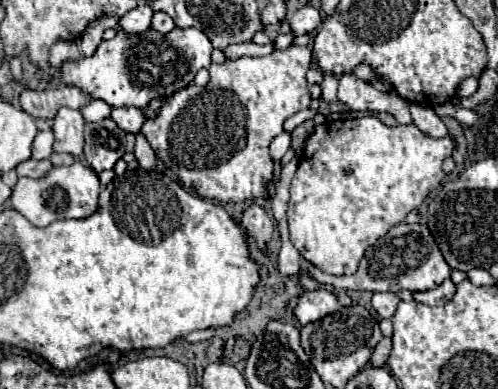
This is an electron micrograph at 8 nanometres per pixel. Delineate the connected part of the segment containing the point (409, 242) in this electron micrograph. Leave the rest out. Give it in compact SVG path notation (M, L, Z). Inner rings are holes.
M294 155L294 159L282 167L282 175L280 175L280 181L276 185L276 195L272 197L272 215L278 221L280 235L282 235L282 249L280 249L280 255L278 255L278 271L282 275L292 275L292 277L310 275L310 277L314 277L314 281L318 281L322 285L332 285L332 287L336 285L336 287L346 289L346 291L366 291L368 289L368 291L396 291L396 293L402 291L402 289L408 289L408 291L436 289L444 279L450 277L450 267L446 265L446 261L444 261L434 237L430 235L428 227L422 225L422 223L414 223L414 225L400 223L400 225L392 227L384 237L380 237L376 241L376 245L366 249L358 271L350 277L334 277L334 275L322 273L318 267L310 265L290 243L288 229L286 229L288 187L290 187L290 179L296 173L298 159L300 159L300 155ZM394 283L396 283L398 289L394 289Z

